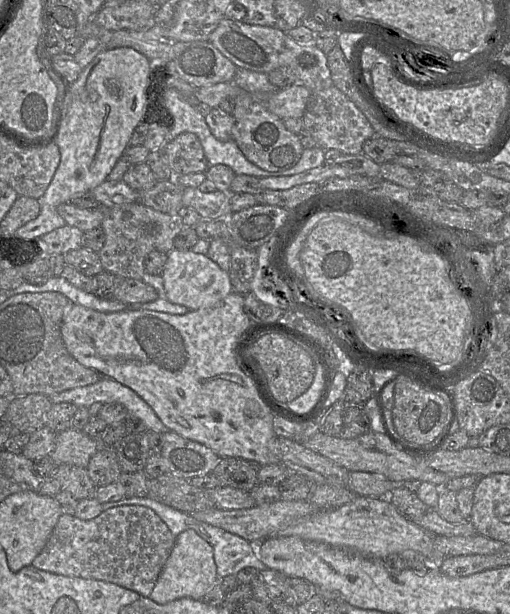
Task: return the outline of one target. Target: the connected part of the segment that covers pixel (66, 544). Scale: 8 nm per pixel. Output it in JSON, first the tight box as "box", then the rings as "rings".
{"box":[31,506,176,597],"rings":[[[145,506],[113,507],[91,520],[81,520],[74,515],[62,514],[47,544],[31,565],[58,575],[111,582],[144,597],[149,597],[172,552],[175,540],[176,537],[161,518]]]}

